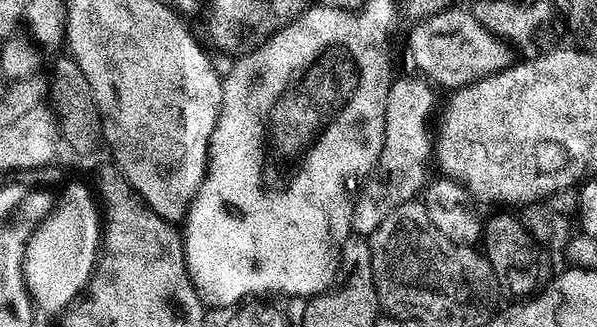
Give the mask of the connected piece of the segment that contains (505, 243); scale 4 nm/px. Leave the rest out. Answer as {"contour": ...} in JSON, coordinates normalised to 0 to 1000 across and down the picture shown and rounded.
{"contour":[[[834,642],[829,661],[814,661],[807,688],[804,758],[817,789],[827,829],[827,847],[843,884],[848,881],[861,911],[886,911],[903,890],[923,853],[921,807],[915,798],[910,749],[899,746],[884,716],[873,670],[859,645]]]}

